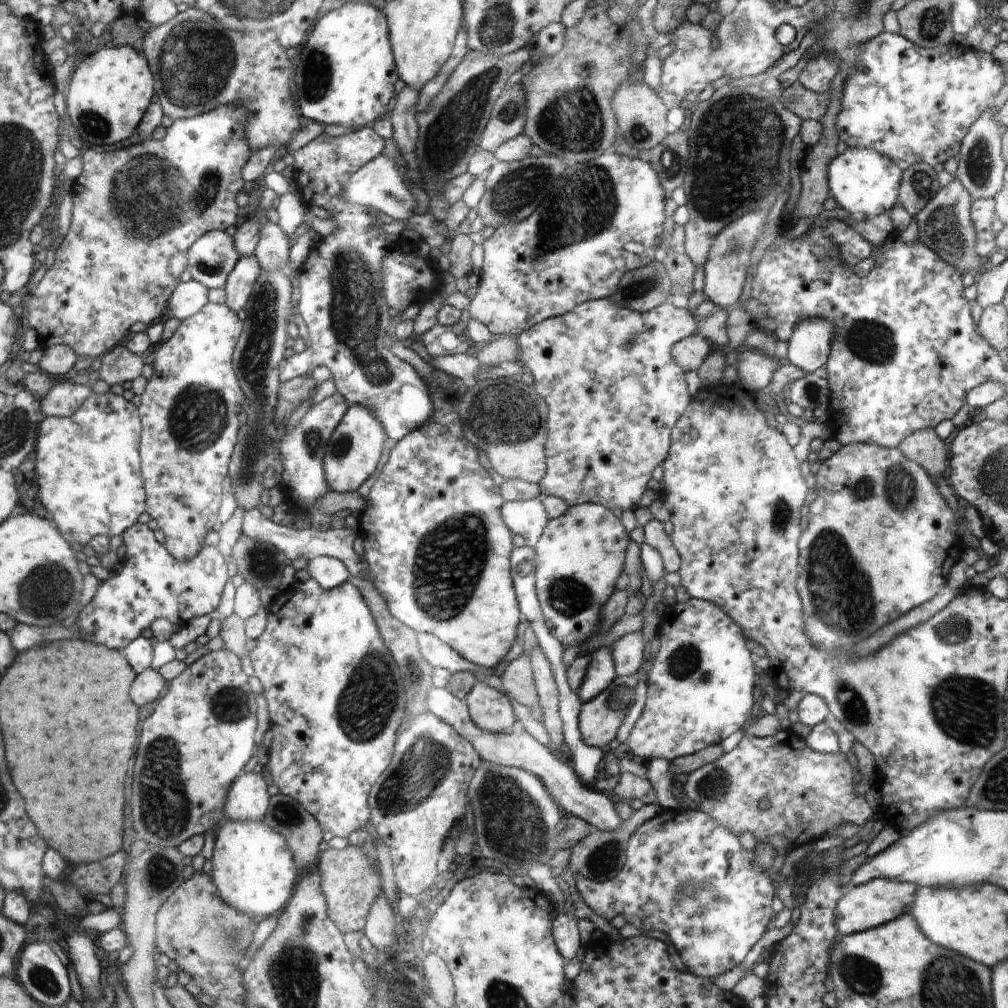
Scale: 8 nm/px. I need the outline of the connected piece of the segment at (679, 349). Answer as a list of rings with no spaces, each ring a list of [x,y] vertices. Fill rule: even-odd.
[[[700,334],[690,335],[673,347],[673,359],[684,372],[698,370],[715,346]]]

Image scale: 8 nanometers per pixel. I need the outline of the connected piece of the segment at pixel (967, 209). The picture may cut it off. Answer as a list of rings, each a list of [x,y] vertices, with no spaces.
[[[943,170],[937,175],[940,190],[914,216],[919,228],[919,242],[932,249],[949,265],[963,273],[970,270],[980,271],[985,267],[986,263],[978,256],[975,249],[977,234],[971,219],[971,202],[973,198],[962,186],[962,183],[955,178],[955,174]]]

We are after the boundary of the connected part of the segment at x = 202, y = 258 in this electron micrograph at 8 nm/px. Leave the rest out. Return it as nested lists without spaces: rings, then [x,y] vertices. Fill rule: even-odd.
[[[215,230],[204,235],[193,244],[190,252],[186,252],[187,270],[194,280],[206,283],[210,288],[226,288],[241,256],[236,236]]]

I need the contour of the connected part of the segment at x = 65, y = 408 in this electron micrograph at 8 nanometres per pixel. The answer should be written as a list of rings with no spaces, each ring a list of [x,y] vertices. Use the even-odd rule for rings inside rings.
[[[89,382],[59,383],[48,396],[42,398],[43,411],[48,417],[73,417],[93,394],[94,390]]]

